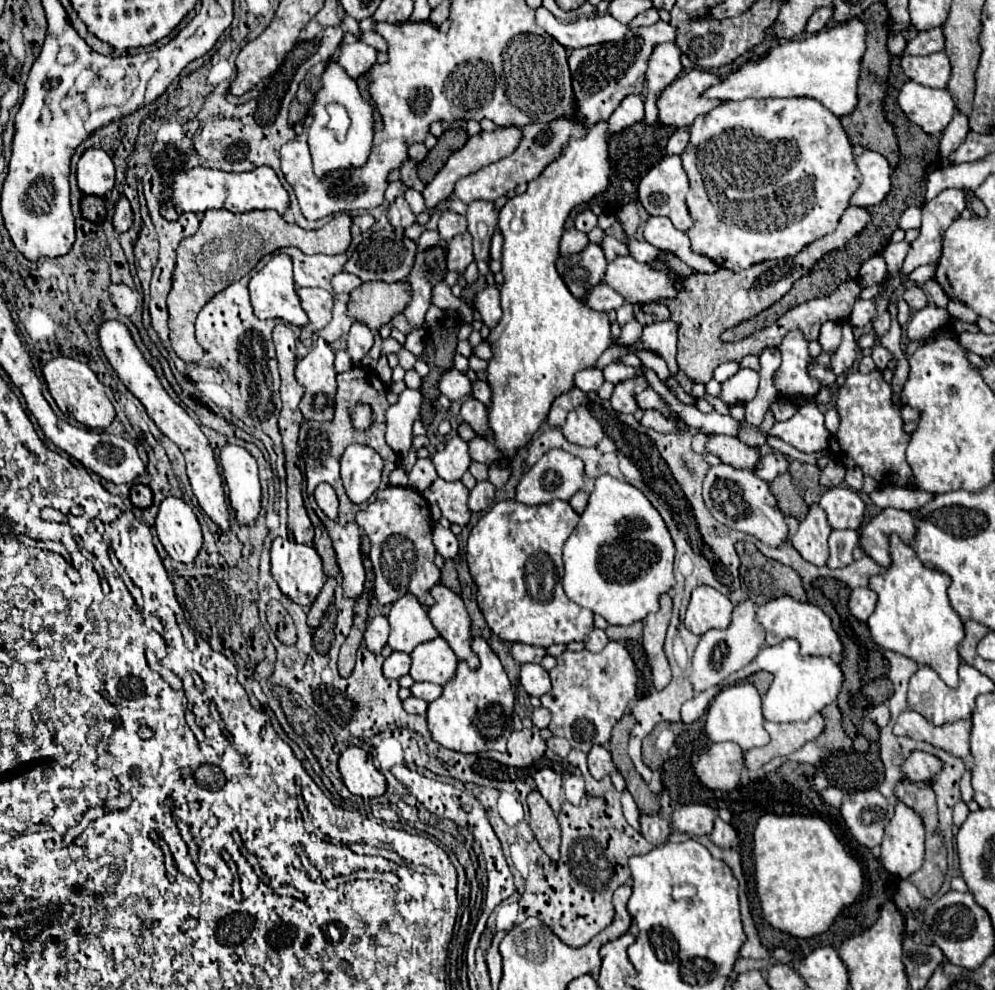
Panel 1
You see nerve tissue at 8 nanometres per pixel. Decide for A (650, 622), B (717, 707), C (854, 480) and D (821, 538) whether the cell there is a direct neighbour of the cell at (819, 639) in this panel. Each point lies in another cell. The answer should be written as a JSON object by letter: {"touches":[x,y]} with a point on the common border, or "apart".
{"A":"apart","B":"apart","C":"apart","D":"apart"}

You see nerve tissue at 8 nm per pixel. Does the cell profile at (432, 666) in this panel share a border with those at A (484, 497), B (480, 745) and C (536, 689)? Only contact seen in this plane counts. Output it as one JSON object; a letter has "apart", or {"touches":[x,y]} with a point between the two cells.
{"A":"apart","B":{"touches":[453,674]},"C":"apart"}

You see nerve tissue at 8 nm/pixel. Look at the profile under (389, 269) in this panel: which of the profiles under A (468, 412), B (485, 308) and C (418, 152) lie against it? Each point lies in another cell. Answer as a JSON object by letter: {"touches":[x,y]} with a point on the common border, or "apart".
{"A":"apart","B":"apart","C":"apart"}

